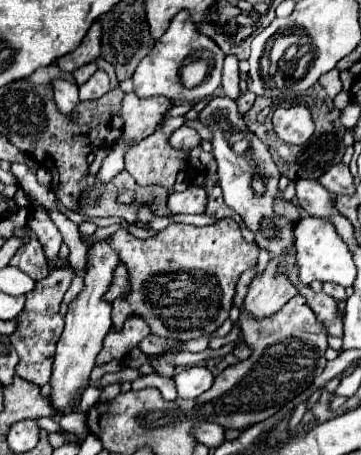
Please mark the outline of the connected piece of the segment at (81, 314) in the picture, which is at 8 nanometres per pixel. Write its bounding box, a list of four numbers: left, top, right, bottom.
[50,238,120,412]

